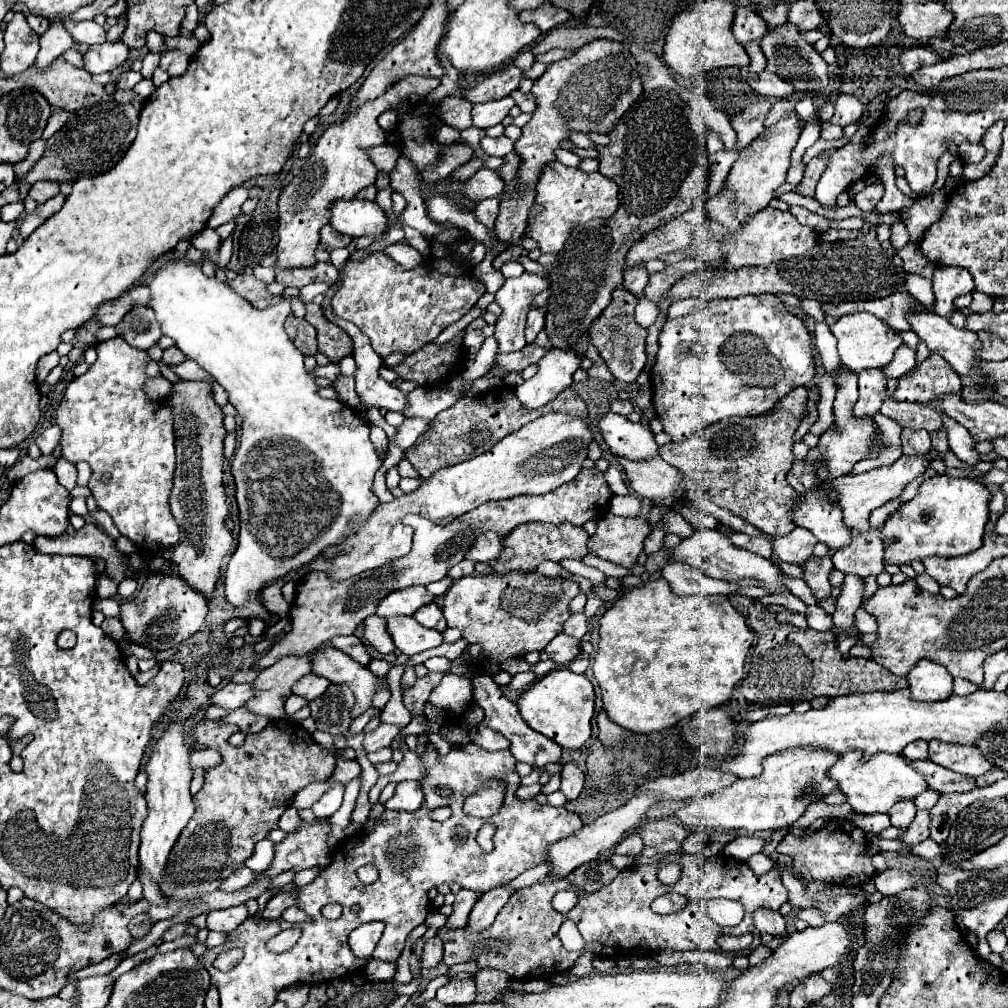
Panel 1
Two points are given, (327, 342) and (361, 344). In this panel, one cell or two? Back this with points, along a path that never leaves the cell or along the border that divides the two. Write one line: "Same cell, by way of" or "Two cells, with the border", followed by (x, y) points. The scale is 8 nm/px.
Two cells, with the border (325, 312), (325, 316), (331, 322), (334, 322), (336, 325), (338, 325), (338, 327), (341, 327), (350, 336), (350, 339), (352, 339), (352, 355)

